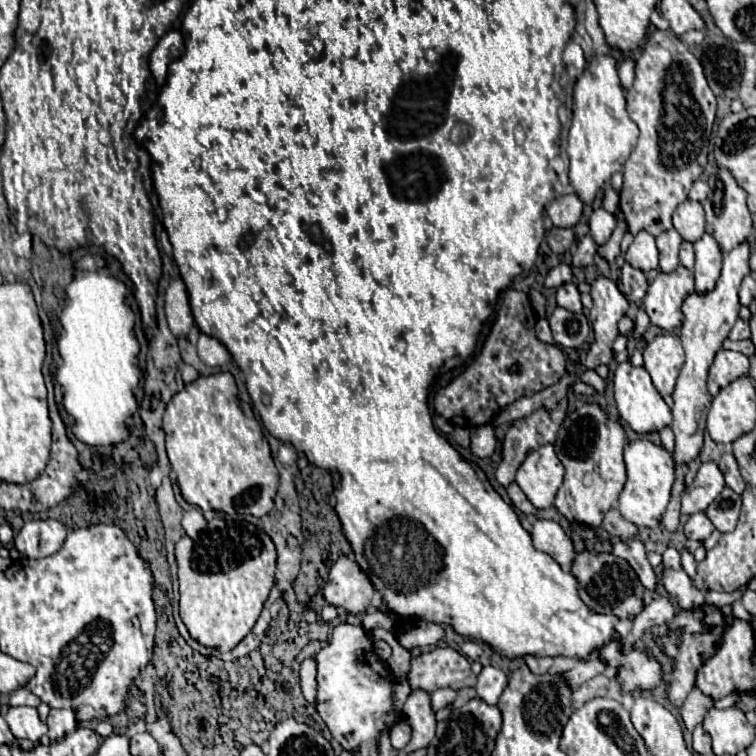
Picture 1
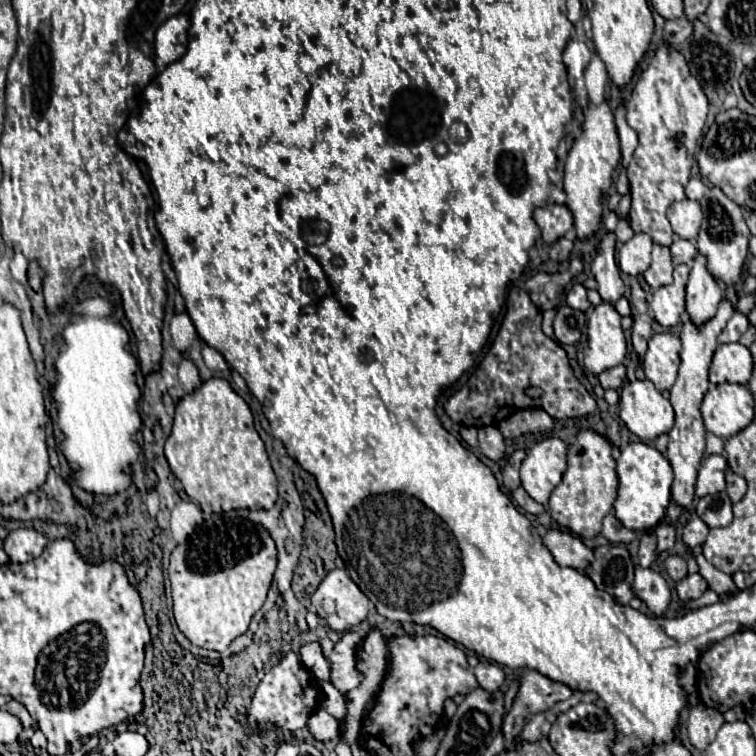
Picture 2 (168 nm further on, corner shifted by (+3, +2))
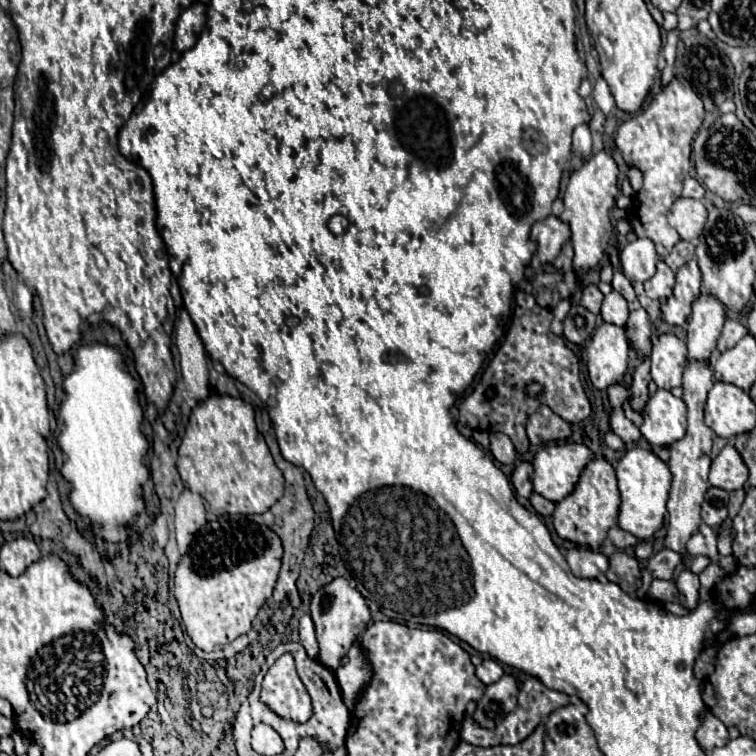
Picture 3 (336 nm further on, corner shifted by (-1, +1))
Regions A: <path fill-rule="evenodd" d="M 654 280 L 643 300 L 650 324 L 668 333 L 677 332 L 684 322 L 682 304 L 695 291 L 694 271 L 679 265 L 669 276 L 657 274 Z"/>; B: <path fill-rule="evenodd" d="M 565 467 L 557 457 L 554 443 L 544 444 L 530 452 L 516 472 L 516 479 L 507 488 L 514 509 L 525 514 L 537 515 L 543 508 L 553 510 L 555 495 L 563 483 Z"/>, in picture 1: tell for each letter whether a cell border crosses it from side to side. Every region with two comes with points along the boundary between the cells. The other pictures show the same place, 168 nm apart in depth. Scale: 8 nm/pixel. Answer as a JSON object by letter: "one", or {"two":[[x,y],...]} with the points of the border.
{"A":"one","B":{"two":[[515,481],[524,495],[540,510]]}}

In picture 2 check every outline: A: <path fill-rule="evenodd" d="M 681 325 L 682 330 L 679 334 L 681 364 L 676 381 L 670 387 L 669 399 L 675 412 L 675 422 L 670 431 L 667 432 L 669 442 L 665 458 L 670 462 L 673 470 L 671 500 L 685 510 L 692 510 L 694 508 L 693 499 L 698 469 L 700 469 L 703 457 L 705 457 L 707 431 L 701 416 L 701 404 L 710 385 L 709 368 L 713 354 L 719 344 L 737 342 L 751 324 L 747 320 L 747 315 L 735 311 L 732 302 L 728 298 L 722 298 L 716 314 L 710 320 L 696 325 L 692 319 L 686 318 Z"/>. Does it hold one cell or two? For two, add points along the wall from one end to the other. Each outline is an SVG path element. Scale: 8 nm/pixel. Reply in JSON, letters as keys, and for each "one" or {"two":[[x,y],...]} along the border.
{"A":{"two":[[734,310],[717,336],[716,340],[719,343]]}}

